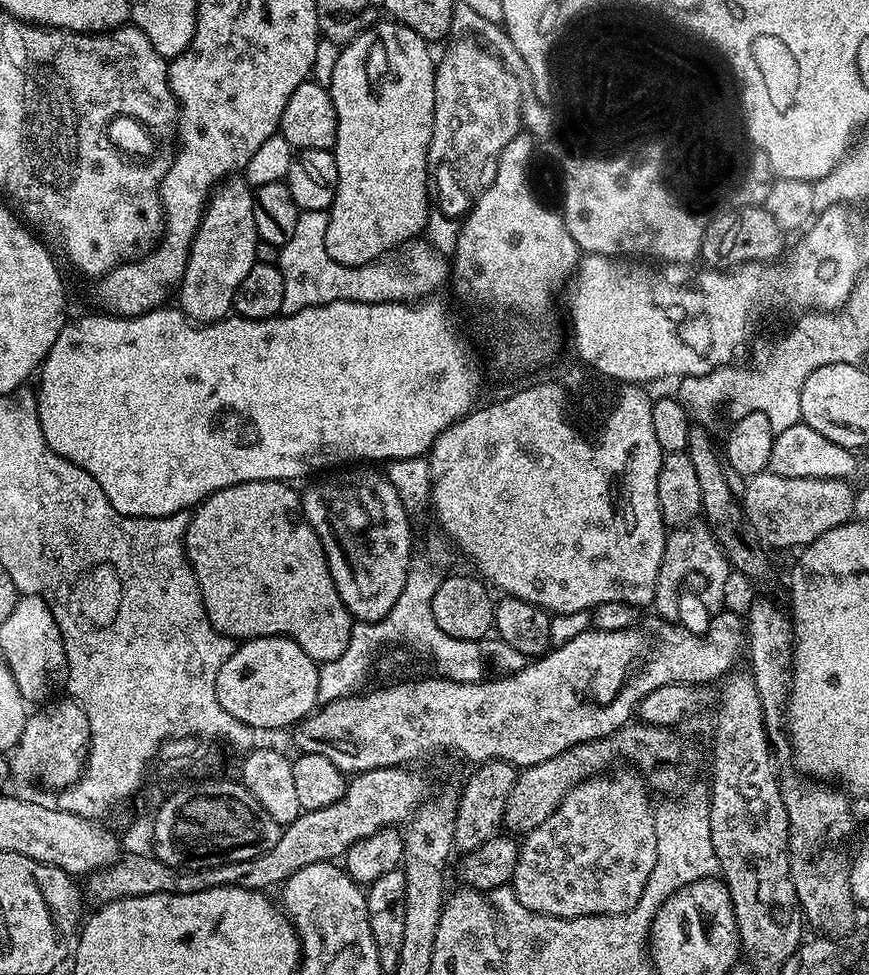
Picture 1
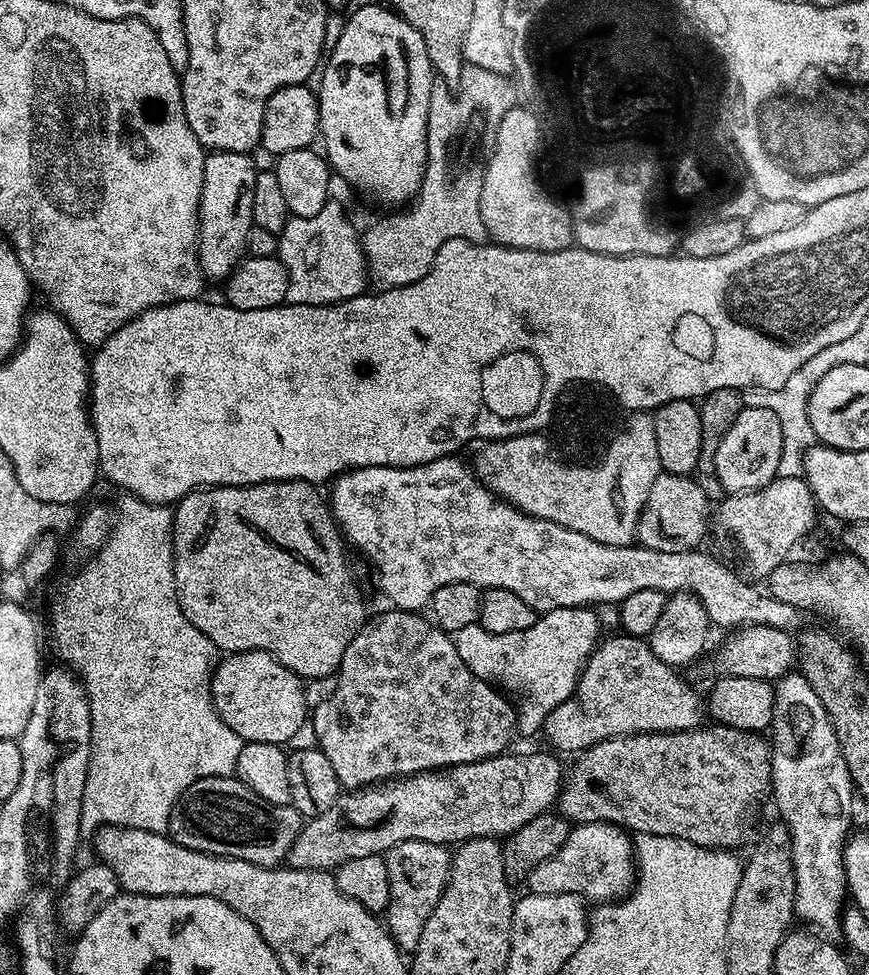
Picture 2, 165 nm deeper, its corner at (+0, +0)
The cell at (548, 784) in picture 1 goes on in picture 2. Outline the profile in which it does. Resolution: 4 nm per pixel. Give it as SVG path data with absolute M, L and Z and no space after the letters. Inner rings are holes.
M701 726L691 728L689 732L639 732L633 736L615 736L609 740L590 746L575 757L576 765L567 773L564 786L560 790L558 801L559 815L576 824L618 824L632 834L641 836L673 836L686 842L694 842L703 848L717 850L736 850L736 847L748 836L748 831L756 824L756 815L769 799L772 791L772 749L769 741L758 732L743 732L737 728L723 726Z

